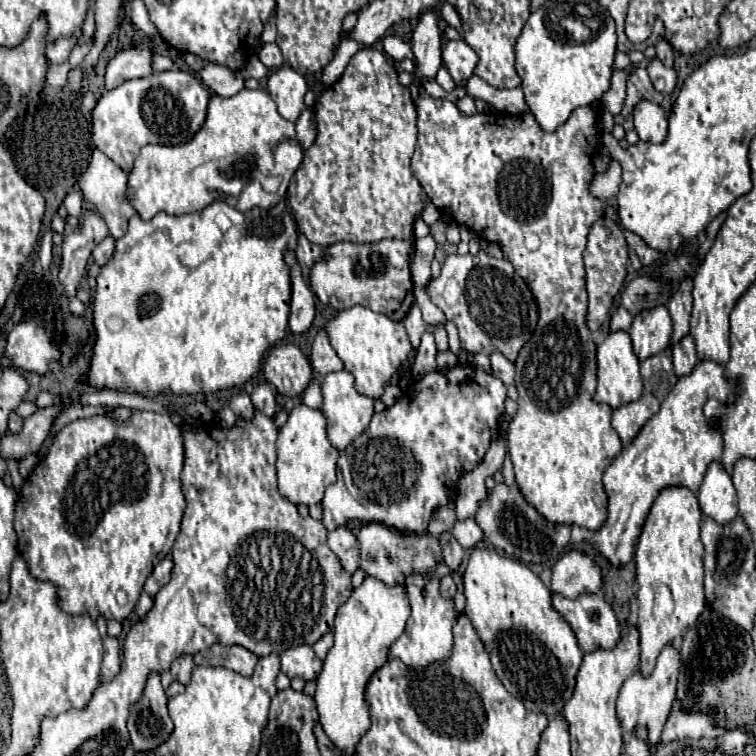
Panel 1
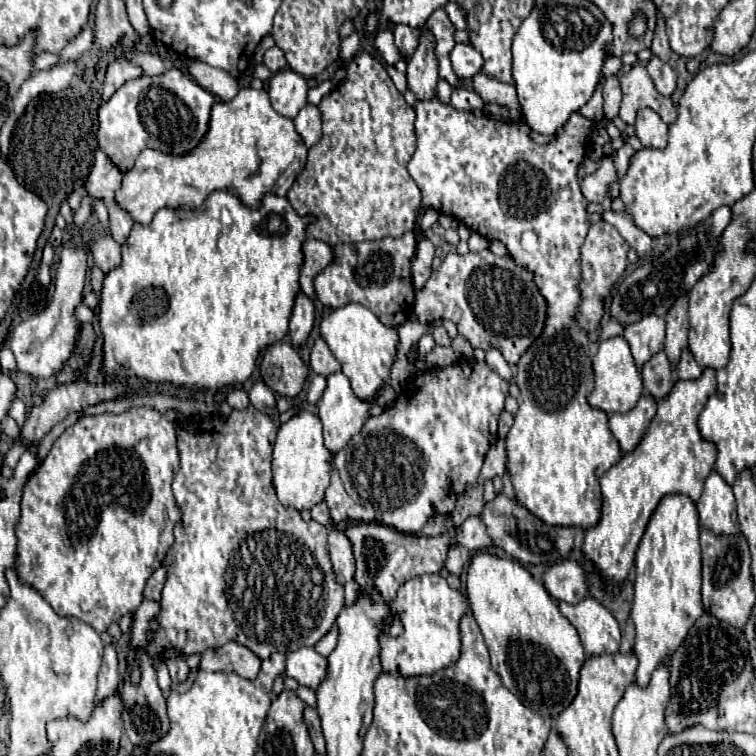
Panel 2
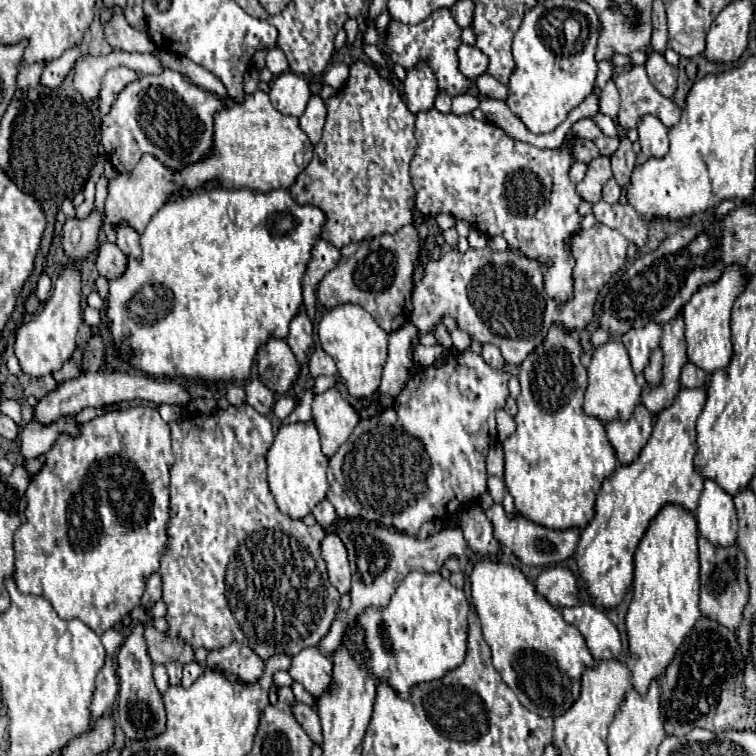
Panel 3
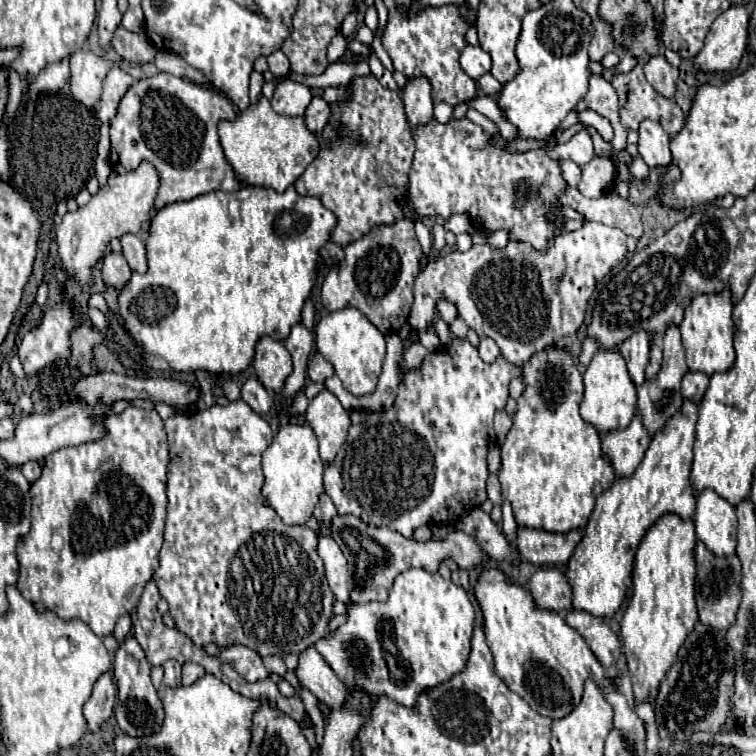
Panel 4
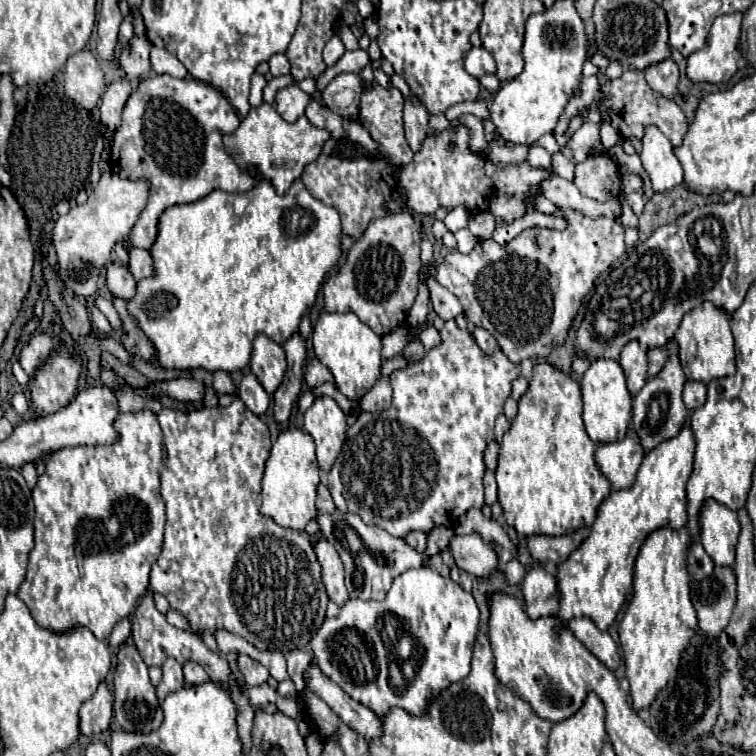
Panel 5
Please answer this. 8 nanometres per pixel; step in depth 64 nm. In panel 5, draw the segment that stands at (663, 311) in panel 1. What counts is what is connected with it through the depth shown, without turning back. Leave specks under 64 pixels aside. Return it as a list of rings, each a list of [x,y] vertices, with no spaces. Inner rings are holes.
[[[638,340],[628,342],[622,348],[620,354],[620,364],[624,368],[626,374],[626,382],[632,394],[640,392],[640,388],[646,384],[646,368],[648,368],[648,360],[646,360],[646,352],[644,348],[640,348]]]

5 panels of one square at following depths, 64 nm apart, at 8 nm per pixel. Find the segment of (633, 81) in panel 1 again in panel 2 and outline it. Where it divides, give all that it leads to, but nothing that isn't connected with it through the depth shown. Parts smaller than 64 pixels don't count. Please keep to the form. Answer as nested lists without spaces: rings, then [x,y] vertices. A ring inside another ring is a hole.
[[[636,62],[630,72],[622,74],[620,82],[622,82],[622,92],[624,92],[624,100],[620,106],[620,118],[626,124],[634,124],[636,112],[646,106],[656,110],[666,124],[676,120],[676,106],[672,104],[670,98],[658,94],[642,62]]]

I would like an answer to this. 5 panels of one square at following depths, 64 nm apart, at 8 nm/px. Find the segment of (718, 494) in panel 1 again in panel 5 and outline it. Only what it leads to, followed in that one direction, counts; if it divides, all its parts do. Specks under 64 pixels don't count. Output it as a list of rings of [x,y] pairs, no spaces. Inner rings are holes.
[[[708,498],[700,508],[698,524],[700,524],[698,540],[702,542],[710,558],[720,566],[732,566],[740,532],[736,512]]]

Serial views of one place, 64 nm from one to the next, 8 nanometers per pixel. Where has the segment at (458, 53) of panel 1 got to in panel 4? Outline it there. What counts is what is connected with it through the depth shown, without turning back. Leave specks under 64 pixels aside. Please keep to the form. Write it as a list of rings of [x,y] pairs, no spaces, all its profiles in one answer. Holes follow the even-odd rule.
[[[466,44],[464,50],[460,52],[460,66],[474,80],[478,80],[482,74],[490,72],[490,64],[492,64],[490,54],[484,52],[480,46]]]

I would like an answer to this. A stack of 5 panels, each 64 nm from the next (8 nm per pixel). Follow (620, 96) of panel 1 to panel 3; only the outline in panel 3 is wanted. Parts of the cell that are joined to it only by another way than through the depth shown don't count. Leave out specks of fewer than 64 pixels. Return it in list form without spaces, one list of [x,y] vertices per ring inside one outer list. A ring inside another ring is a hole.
[[[610,80],[602,94],[600,94],[600,113],[609,116],[610,118],[617,118],[620,109],[620,94],[616,84]]]

